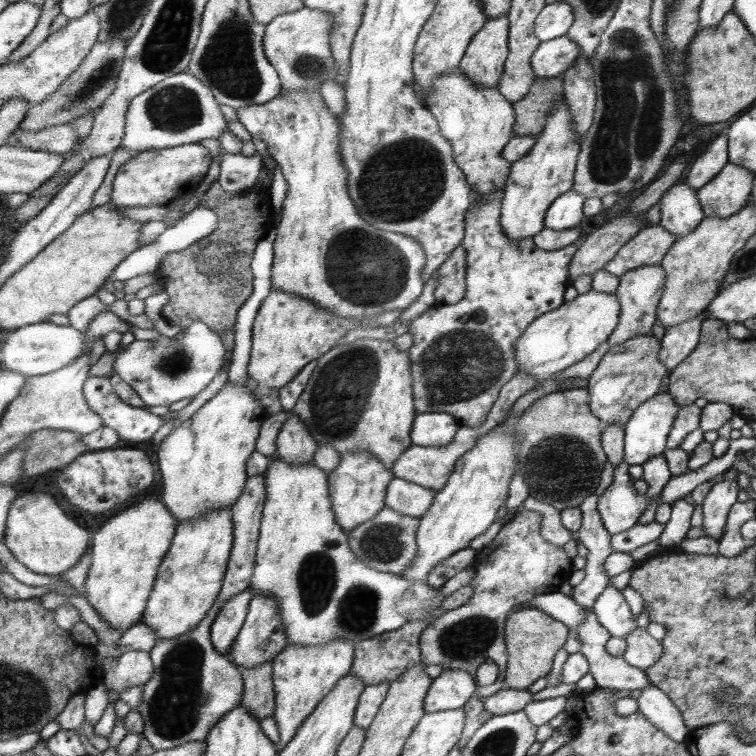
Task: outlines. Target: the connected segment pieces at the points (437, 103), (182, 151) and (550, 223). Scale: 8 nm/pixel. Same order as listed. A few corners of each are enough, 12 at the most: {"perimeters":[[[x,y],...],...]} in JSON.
{"perimeters":[[[460,66],[426,104],[475,192],[504,188],[515,109]],[[202,144],[152,149],[124,163],[120,207],[166,206],[212,166]],[[560,195],[546,214],[552,230],[578,227],[585,196]]]}

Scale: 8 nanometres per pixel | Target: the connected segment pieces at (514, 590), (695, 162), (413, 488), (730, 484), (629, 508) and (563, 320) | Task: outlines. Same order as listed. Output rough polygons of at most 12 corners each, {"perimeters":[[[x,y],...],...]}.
{"perimeters":[[[518,510],[484,547],[473,597],[423,632],[423,662],[506,688],[510,613],[568,582],[573,559]],[[728,136],[699,151],[683,178],[702,188],[728,164]],[[396,477],[388,507],[422,519],[440,492]],[[738,474],[714,484],[700,506],[706,538],[720,540],[737,502]],[[616,466],[597,512],[611,535],[632,528],[648,508],[629,466]],[[615,294],[564,301],[515,344],[544,380],[591,355],[619,323]]]}

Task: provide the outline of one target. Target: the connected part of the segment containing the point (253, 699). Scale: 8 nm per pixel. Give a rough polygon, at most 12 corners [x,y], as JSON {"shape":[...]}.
{"shape":[[274,660],[238,666],[245,678],[243,704],[262,722],[275,716]]}

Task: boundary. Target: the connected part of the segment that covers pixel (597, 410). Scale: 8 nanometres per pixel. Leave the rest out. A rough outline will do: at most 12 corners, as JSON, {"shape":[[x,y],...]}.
{"shape":[[640,334],[609,348],[587,380],[589,407],[625,426],[663,391],[661,341]]}

